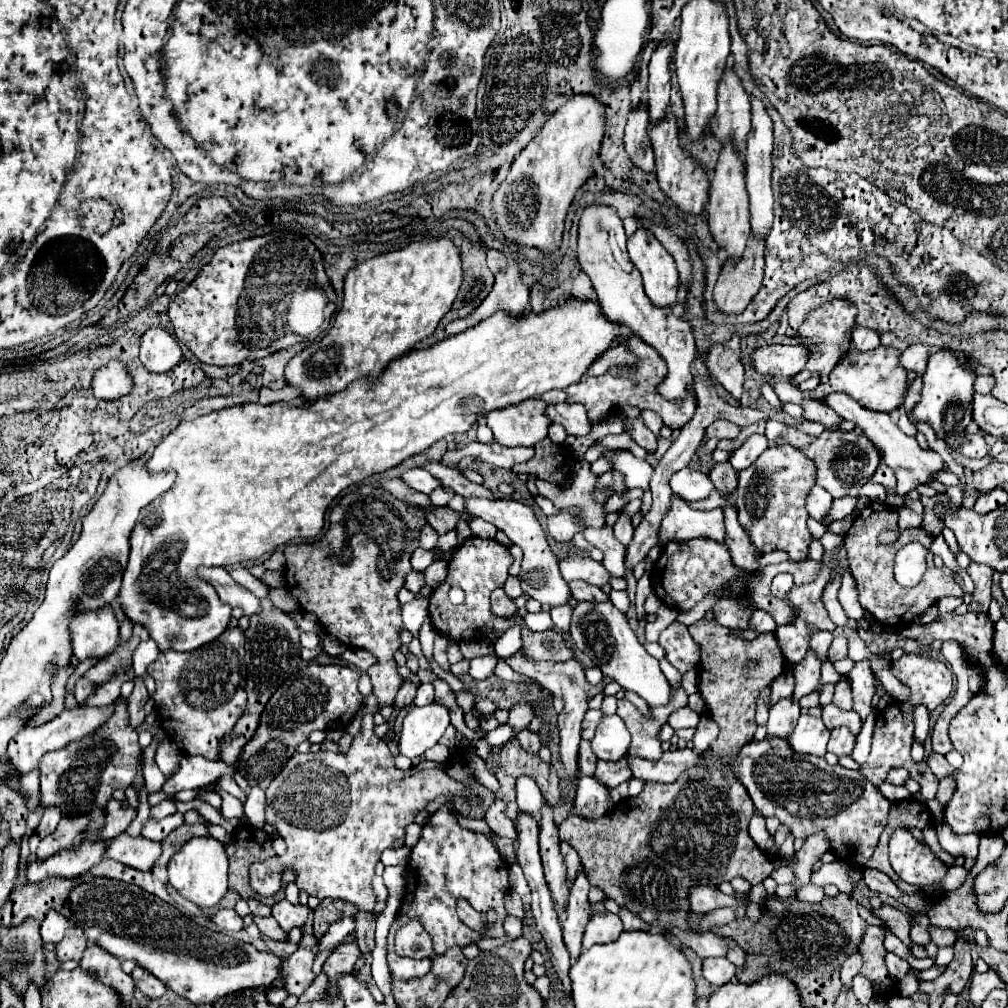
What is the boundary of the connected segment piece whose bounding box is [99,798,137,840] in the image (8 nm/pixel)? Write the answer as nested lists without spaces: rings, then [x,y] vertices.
[[[109,800],[107,802],[107,812],[105,812],[105,826],[99,830],[99,836],[111,840],[119,834],[123,834],[127,830],[127,826],[133,822],[135,818],[135,808],[131,808],[127,804],[127,800],[117,802],[117,800]]]

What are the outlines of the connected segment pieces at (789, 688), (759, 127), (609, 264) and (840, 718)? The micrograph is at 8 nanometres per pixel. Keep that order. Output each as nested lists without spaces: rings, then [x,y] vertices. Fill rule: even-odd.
[[[787,670],[787,672],[783,672],[783,676],[779,676],[779,678],[775,678],[773,680],[773,692],[771,692],[771,702],[775,704],[775,700],[779,700],[779,698],[787,698],[787,696],[791,696],[791,692],[793,692],[793,688],[795,688],[795,676],[793,676],[793,672],[791,670]]]
[[[751,98],[751,132],[747,136],[745,166],[747,166],[747,192],[751,198],[751,228],[753,234],[767,238],[773,226],[773,192],[771,192],[771,172],[773,172],[773,120],[767,114],[767,106],[759,98]]]
[[[585,206],[579,220],[579,242],[577,242],[577,260],[581,270],[591,278],[591,284],[597,292],[603,314],[619,324],[625,324],[637,334],[643,342],[653,346],[661,358],[667,362],[669,374],[659,384],[659,394],[667,400],[679,400],[687,396],[687,386],[693,386],[691,362],[695,358],[695,340],[689,322],[681,320],[673,314],[671,306],[659,308],[653,306],[647,294],[643,292],[643,280],[639,270],[631,264],[627,248],[627,234],[623,230],[623,222],[615,208],[611,206]]]
[[[835,704],[823,706],[821,718],[823,718],[823,722],[825,722],[825,726],[829,730],[833,730],[837,726],[847,726],[853,734],[859,734],[859,730],[861,730],[861,718],[859,718],[859,714],[853,712],[853,710],[841,710]]]

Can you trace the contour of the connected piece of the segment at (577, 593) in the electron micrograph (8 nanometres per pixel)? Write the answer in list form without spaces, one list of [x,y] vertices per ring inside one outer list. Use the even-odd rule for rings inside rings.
[[[583,580],[569,582],[569,590],[571,590],[571,596],[577,600],[609,600],[609,596],[599,586],[587,584]]]

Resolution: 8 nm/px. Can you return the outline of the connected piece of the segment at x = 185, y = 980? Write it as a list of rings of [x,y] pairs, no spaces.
[[[91,878],[73,888],[71,908],[77,926],[85,930],[89,942],[97,942],[119,960],[135,960],[169,990],[193,1004],[209,1004],[247,988],[271,990],[283,980],[281,958],[257,950],[251,942],[239,940],[231,932],[199,926],[175,906],[139,886],[109,878]]]

